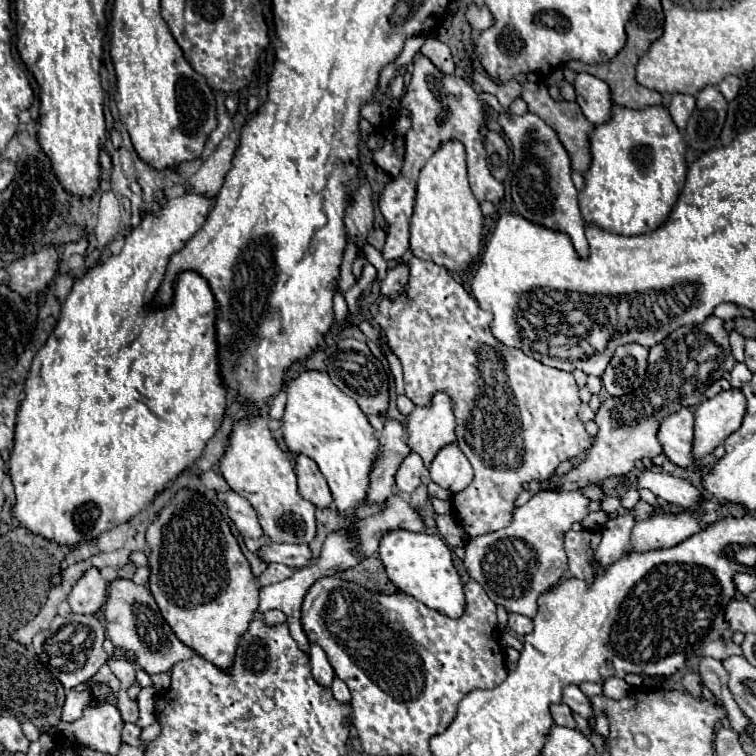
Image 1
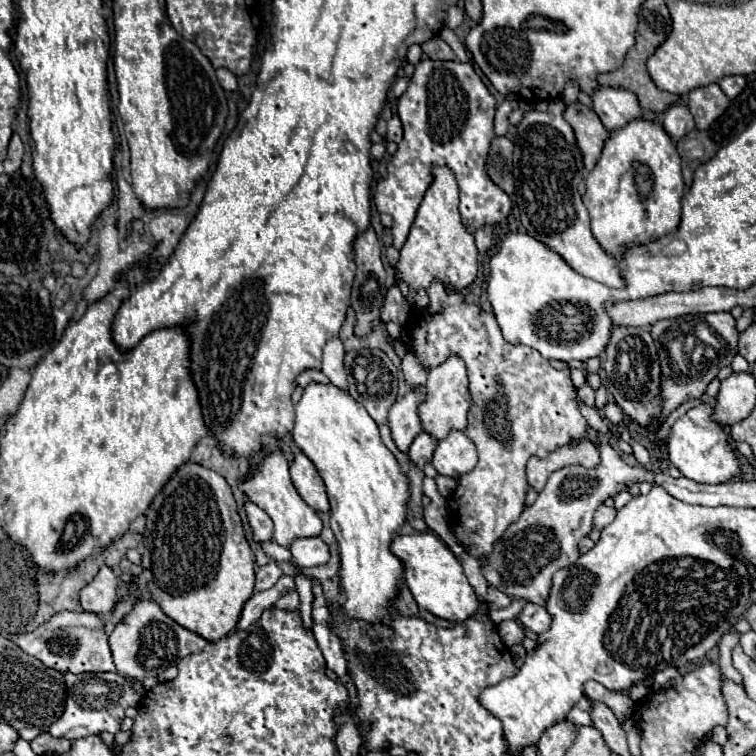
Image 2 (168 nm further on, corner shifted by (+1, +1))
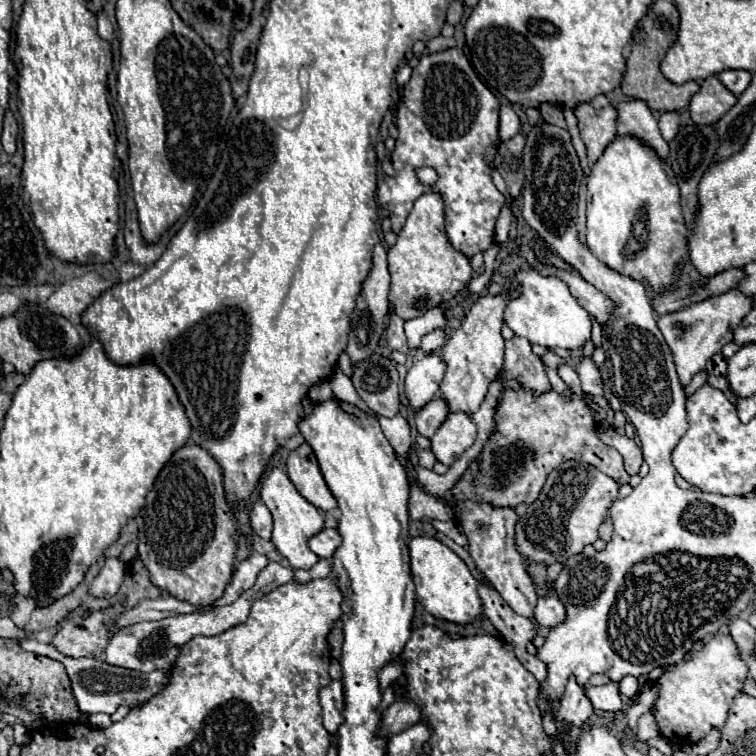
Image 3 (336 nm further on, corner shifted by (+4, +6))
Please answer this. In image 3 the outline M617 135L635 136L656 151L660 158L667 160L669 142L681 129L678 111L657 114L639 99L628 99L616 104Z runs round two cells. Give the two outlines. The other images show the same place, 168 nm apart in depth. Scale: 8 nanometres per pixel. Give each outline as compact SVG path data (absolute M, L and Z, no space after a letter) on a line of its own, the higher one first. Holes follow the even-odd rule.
M628 99L616 104L617 135L635 136L656 151L660 158L667 160L669 143L664 141L658 126L658 116L639 99Z
M678 111L663 112L658 114L658 126L664 141L669 143L675 138L681 129Z

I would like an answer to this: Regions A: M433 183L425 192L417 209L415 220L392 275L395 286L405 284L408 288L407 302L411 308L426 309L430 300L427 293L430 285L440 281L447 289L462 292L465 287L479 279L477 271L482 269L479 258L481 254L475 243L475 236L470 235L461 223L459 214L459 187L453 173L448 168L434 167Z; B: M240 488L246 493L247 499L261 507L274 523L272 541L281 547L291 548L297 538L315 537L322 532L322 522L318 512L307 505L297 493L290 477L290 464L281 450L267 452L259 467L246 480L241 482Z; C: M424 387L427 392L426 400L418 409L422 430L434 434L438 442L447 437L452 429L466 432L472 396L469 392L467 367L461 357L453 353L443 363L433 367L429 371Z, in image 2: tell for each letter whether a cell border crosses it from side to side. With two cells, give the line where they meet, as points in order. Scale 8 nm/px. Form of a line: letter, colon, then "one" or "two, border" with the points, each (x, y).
A: one
B: one
C: one

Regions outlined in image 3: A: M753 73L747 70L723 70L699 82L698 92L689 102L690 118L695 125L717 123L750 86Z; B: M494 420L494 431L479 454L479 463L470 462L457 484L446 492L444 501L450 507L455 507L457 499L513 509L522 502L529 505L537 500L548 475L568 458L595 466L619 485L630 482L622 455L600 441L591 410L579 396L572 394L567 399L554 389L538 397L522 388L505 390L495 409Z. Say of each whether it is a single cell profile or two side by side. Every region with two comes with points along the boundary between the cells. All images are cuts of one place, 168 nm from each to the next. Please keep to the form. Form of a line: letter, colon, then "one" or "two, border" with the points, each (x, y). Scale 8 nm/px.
A: two, border (717, 75), (717, 79), (737, 96)
B: one

